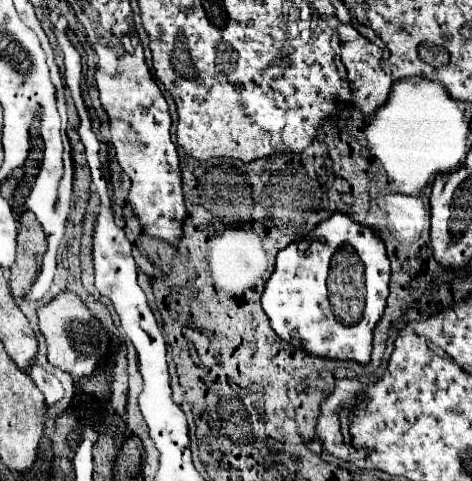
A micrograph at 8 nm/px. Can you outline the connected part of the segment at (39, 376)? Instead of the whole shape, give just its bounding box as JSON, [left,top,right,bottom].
[29,363,63,405]

